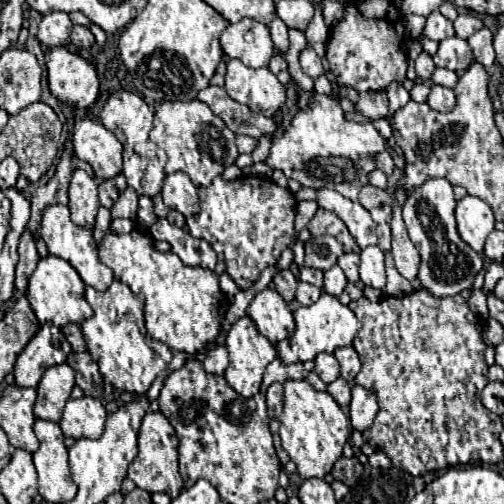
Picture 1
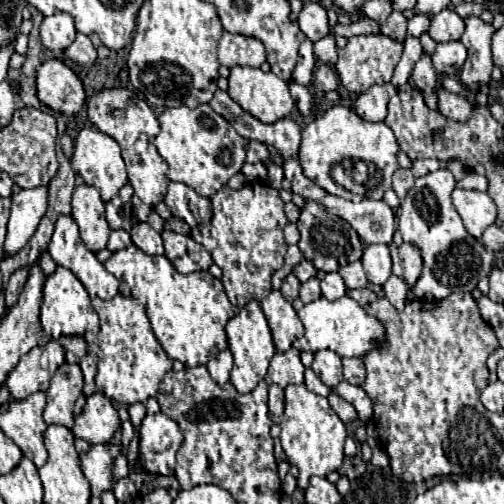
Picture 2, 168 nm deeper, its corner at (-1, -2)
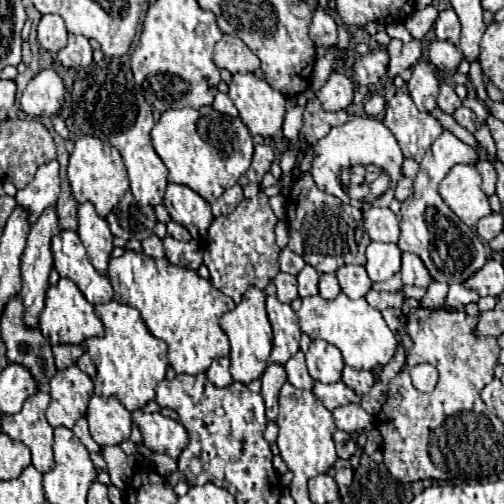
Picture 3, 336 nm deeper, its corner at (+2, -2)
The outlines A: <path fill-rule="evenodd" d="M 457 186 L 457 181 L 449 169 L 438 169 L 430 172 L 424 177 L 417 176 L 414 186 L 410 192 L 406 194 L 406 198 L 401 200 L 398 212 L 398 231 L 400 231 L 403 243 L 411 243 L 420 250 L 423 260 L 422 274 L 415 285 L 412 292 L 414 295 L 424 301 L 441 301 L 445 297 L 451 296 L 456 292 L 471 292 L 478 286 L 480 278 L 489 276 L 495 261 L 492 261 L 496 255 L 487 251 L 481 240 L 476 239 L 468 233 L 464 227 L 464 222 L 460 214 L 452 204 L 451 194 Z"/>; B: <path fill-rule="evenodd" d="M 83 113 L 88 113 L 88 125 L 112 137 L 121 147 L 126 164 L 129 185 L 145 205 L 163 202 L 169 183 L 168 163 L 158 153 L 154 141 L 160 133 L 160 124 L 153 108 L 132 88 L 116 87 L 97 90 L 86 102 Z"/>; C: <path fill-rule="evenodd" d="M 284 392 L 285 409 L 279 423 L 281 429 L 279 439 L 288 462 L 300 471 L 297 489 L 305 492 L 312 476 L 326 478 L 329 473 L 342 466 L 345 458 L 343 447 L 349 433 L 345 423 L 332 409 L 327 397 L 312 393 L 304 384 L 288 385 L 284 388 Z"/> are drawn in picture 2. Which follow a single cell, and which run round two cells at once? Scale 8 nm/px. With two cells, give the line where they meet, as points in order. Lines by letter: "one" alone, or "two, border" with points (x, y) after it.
A: one
B: one
C: one

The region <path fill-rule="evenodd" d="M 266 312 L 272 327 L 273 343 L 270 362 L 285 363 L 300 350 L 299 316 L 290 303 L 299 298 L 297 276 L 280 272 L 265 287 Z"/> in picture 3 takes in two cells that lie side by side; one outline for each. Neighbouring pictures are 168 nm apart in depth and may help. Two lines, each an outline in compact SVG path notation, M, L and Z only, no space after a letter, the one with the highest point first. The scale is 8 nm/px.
M280 272L272 282L275 284L276 295L281 303L290 304L299 298L297 276Z
M269 282L264 292L266 312L273 334L270 362L285 366L300 350L299 339L302 332L299 328L299 316L290 304L279 301L273 282Z

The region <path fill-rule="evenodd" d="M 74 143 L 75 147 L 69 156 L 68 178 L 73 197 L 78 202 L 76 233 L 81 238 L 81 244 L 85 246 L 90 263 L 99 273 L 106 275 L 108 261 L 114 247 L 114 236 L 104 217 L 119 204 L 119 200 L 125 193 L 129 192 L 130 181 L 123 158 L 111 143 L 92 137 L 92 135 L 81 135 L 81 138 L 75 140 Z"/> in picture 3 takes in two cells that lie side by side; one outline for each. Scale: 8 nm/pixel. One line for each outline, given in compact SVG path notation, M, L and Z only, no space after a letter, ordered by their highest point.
M81 135L81 138L74 143L75 147L68 162L68 178L73 197L78 203L84 203L84 201L92 203L97 214L104 218L130 190L130 181L123 158L111 143L92 135Z
M89 201L78 203L77 206L78 228L76 233L85 246L87 257L93 267L106 275L108 261L114 247L114 236L111 234L107 221L97 214L94 205Z

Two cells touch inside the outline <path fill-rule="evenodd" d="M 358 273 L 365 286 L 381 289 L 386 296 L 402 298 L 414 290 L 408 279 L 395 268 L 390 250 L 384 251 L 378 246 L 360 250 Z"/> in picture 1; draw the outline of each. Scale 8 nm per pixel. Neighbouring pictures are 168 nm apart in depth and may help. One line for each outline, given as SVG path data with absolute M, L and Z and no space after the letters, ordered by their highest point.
M369 246L360 250L358 273L365 286L384 290L386 286L384 250L378 246Z
M390 250L384 251L384 267L386 272L386 286L384 287L384 294L396 298L402 298L405 295L413 292L413 287L408 279L405 279L394 265L394 259Z

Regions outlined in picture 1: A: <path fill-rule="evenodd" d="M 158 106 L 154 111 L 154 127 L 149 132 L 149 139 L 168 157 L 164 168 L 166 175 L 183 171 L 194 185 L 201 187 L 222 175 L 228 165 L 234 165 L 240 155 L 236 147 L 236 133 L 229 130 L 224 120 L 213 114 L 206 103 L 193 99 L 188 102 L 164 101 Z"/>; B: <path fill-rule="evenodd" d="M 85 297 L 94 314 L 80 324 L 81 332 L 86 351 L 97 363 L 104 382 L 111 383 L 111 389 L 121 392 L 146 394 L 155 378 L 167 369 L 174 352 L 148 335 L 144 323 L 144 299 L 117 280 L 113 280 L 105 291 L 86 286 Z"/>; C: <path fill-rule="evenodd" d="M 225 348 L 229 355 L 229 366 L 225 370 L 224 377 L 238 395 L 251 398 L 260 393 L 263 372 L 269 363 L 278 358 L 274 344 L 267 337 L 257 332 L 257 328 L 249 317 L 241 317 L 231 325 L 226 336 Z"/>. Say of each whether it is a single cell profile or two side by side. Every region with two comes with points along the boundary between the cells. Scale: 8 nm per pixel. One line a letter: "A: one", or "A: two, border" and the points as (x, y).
A: one
B: one
C: one

